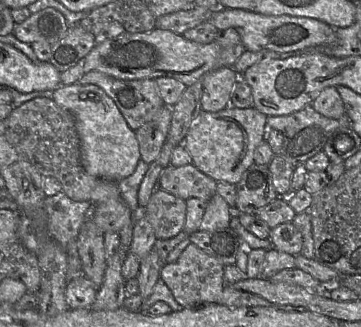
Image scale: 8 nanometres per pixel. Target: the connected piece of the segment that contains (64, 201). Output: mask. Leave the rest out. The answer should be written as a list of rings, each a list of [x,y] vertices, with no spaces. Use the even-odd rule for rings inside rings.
[[[64,191],[54,196],[47,196],[45,209],[48,216],[47,229],[50,237],[66,250],[69,242],[76,240],[82,225],[89,218],[86,212],[91,205],[92,203],[89,201],[72,200]]]

